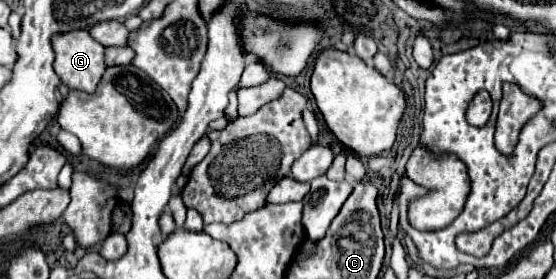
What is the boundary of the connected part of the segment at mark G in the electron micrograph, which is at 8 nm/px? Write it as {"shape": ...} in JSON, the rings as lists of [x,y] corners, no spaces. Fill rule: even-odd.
{"shape":[[[72,30],[54,36],[54,70],[70,90],[92,94],[106,70],[104,46],[88,30]]]}

